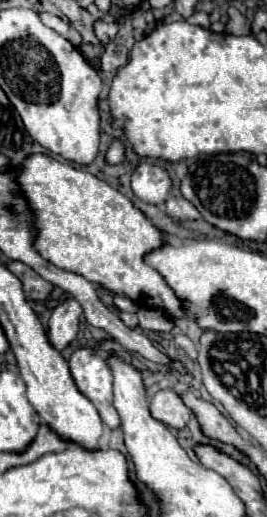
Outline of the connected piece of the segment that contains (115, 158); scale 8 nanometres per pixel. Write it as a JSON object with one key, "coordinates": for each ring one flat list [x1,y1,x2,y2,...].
{"coordinates":[[115,139,115,141,111,143,111,147,107,149,105,161,107,161,109,165,119,165,119,163,125,161,125,145,123,145,119,139]]}

